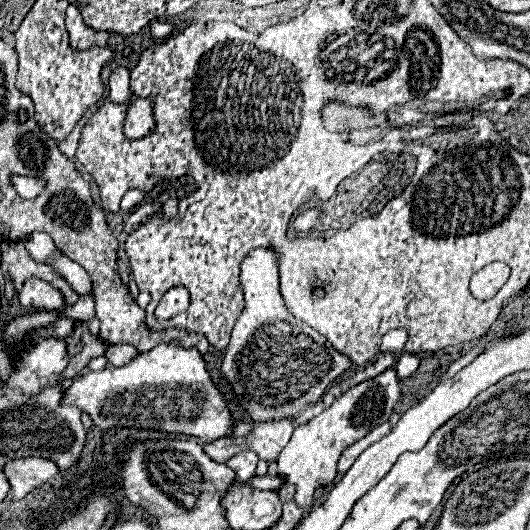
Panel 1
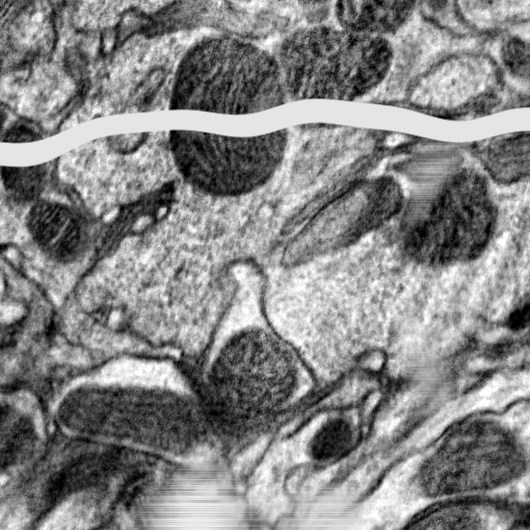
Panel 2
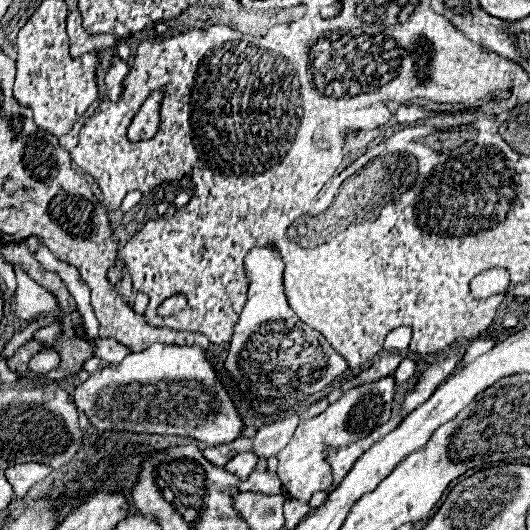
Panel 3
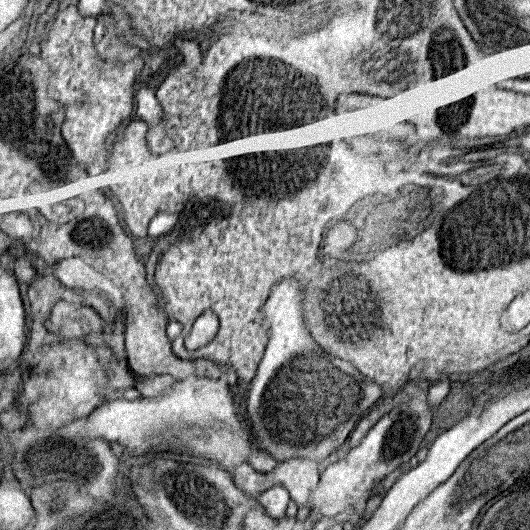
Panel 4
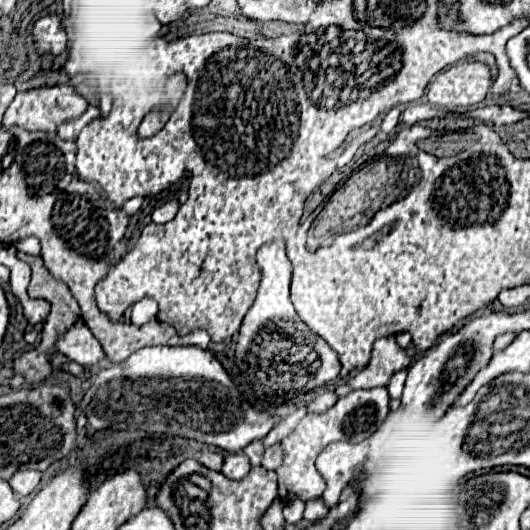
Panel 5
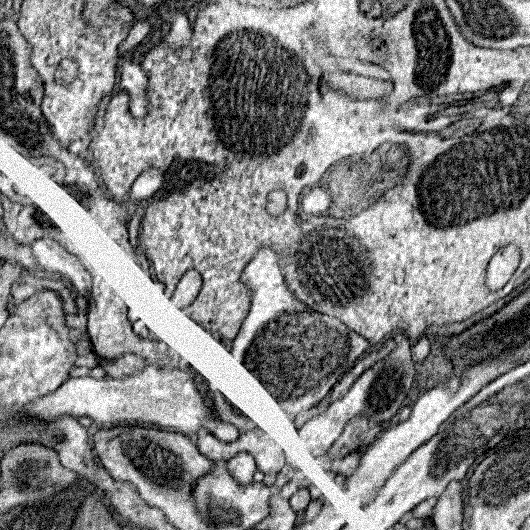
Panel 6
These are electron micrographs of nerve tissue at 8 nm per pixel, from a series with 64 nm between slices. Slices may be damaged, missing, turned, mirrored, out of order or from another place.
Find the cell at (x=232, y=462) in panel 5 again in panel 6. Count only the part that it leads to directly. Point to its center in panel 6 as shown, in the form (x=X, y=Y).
(x=243, y=467)

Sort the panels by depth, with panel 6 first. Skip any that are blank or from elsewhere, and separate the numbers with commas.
6, 4, 1, 3, 2, 5

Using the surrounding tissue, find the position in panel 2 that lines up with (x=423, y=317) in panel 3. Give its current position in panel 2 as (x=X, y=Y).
(x=397, y=344)

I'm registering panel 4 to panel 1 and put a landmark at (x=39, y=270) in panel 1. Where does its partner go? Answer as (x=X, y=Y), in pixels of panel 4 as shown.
(x=67, y=297)

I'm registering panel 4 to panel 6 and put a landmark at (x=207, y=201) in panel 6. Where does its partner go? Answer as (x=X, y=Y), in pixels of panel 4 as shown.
(x=225, y=238)

